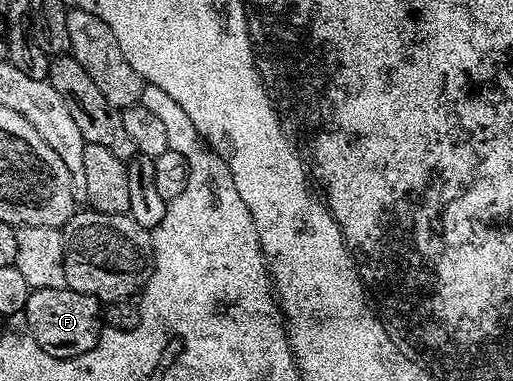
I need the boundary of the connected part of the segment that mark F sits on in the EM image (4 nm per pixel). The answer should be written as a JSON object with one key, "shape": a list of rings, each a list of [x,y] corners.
{"shape":[[[40,288],[39,290],[31,289],[26,308],[24,319],[26,318],[25,329],[30,337],[48,352],[48,356],[57,358],[75,358],[84,352],[88,352],[98,342],[98,337],[102,335],[104,329],[104,306],[97,298],[81,294],[69,288]]]}

